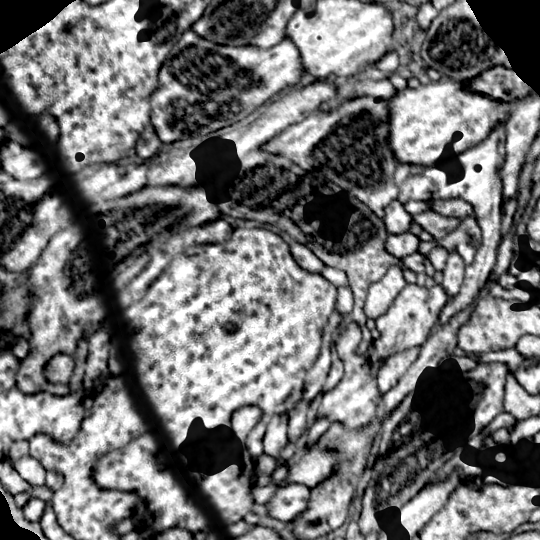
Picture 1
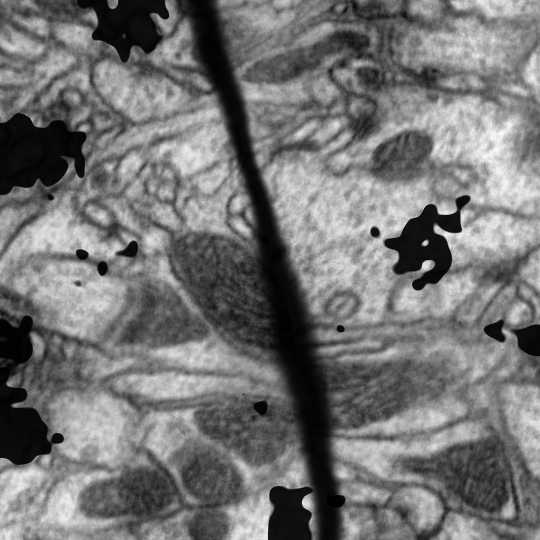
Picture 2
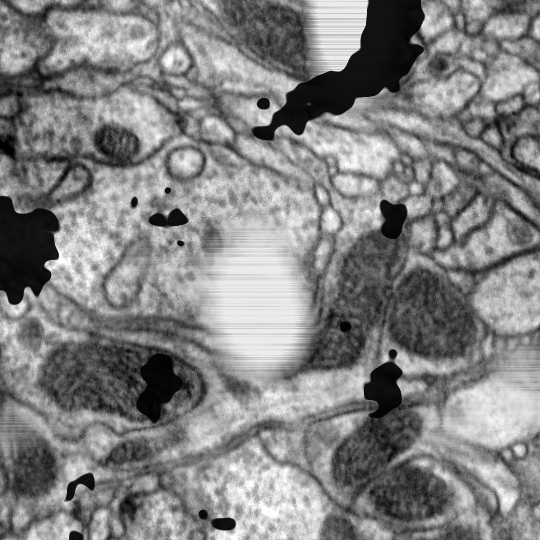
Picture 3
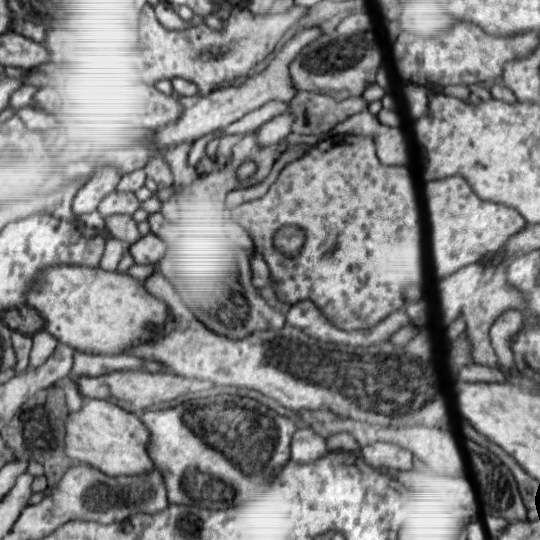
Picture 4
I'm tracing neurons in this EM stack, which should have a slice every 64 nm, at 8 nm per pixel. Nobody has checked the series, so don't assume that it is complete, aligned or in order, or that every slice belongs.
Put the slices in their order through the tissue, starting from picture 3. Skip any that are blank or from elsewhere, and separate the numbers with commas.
3, 1, 2, 4

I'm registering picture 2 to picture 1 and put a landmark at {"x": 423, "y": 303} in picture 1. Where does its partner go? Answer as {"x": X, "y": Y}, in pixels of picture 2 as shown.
{"x": 179, "y": 152}

